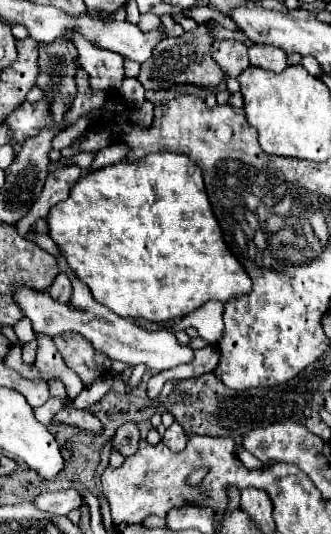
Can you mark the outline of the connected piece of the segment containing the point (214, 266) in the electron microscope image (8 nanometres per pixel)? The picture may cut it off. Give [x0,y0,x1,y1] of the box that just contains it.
[48,154,252,322]

